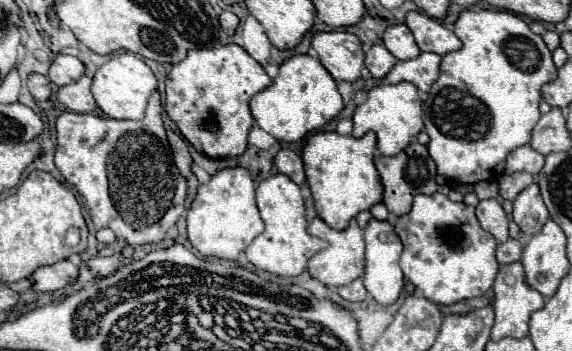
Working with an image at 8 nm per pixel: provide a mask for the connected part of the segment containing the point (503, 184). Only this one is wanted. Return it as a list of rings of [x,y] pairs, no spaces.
[[[516,172],[516,174],[504,174],[498,180],[498,196],[502,200],[514,200],[526,186],[530,186],[534,182],[534,176],[528,172]]]

